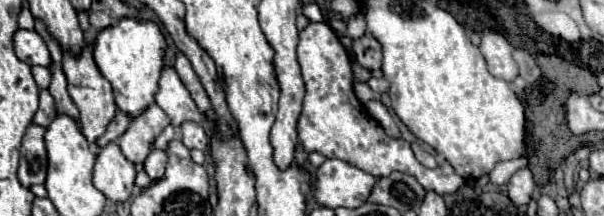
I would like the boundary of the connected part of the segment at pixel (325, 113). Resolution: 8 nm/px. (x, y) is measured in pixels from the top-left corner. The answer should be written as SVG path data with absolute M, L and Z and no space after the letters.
M309 22L309 26L299 32L297 58L305 82L305 100L297 134L307 152L321 152L327 158L347 160L377 178L399 170L415 176L425 190L433 190L437 194L451 194L463 186L465 180L457 176L447 162L435 170L425 168L415 158L409 142L403 138L389 138L379 122L369 116L365 106L353 94L353 72L347 50L341 46L335 30L327 22Z

